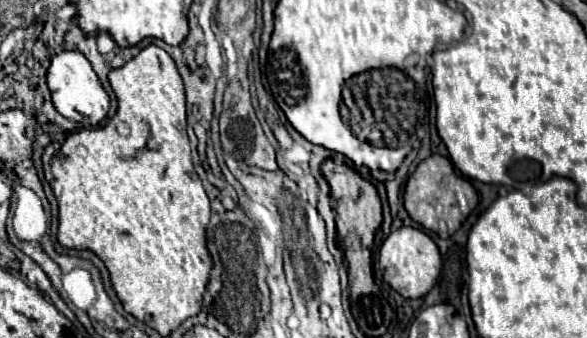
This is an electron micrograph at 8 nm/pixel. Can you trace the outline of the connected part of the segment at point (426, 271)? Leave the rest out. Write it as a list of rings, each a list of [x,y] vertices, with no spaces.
[[[400,227],[392,231],[382,243],[378,267],[384,275],[384,281],[394,291],[398,291],[402,297],[418,299],[418,297],[424,297],[436,283],[442,269],[442,259],[440,259],[440,251],[436,243],[424,231],[414,229],[414,227]]]

